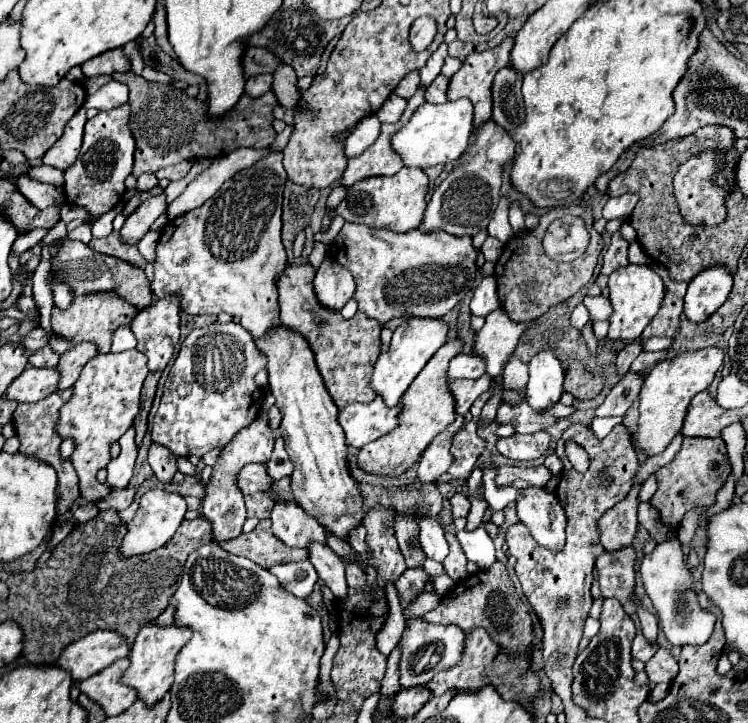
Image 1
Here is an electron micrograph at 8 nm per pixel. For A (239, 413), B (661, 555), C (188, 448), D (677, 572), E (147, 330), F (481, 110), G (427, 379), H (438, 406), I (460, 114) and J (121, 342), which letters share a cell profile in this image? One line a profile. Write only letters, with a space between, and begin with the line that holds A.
A C
B D
E
F
G H
I
J

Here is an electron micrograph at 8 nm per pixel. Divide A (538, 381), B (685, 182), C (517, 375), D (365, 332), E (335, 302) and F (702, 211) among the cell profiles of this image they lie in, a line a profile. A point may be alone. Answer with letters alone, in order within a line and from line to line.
A
B F
C
D
E

